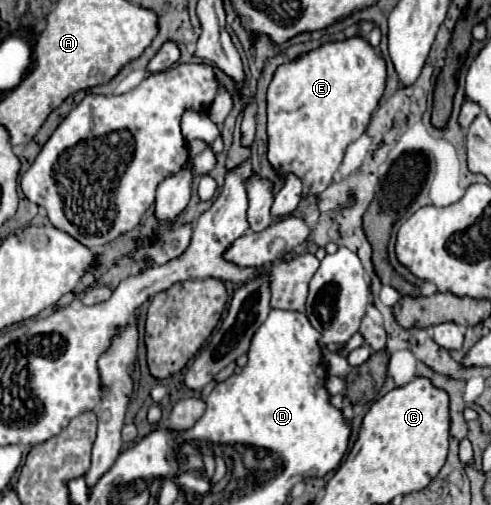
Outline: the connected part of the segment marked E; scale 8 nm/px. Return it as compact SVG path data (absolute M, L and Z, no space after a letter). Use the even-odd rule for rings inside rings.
M361 37L347 39L343 43L327 43L299 57L297 61L281 65L267 91L267 117L269 117L267 159L271 167L279 171L281 181L285 181L289 173L293 173L303 181L305 187L303 197L307 197L309 193L321 195L333 181L333 175L343 161L349 143L357 141L365 133L371 115L377 109L377 103L383 95L383 89L385 89L385 61Z

